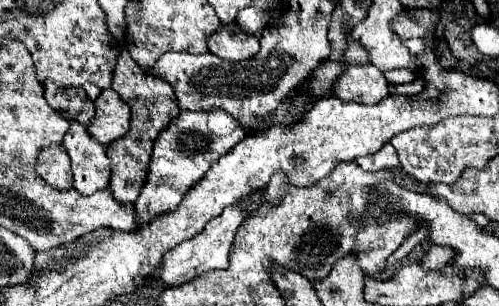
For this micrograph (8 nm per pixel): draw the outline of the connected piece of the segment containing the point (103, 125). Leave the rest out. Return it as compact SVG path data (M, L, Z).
M102 89L100 97L94 101L96 115L88 125L88 133L102 145L120 139L130 129L130 109L128 103L120 99L114 89Z

